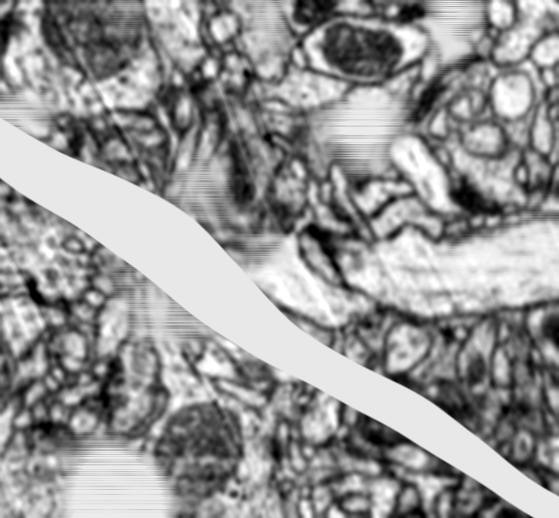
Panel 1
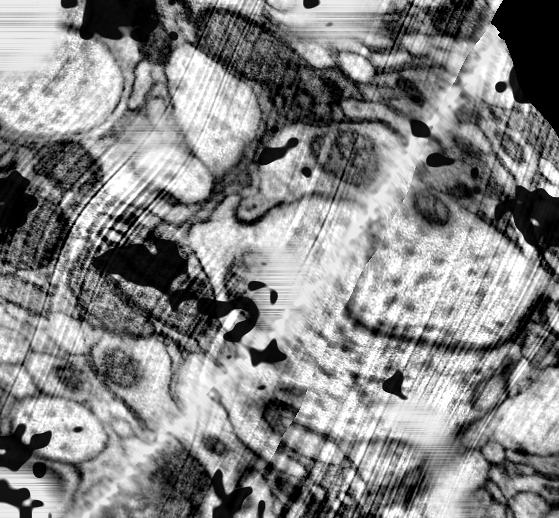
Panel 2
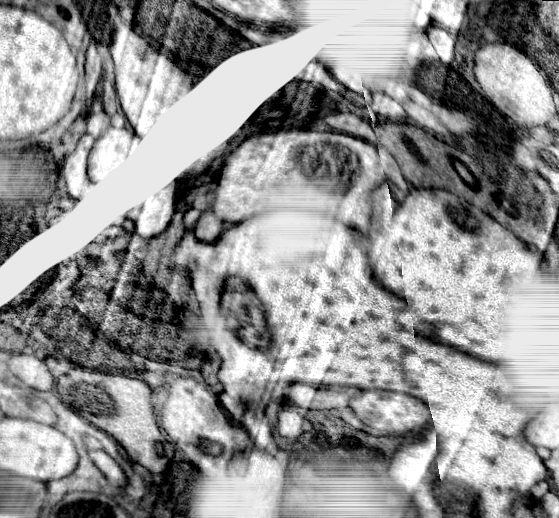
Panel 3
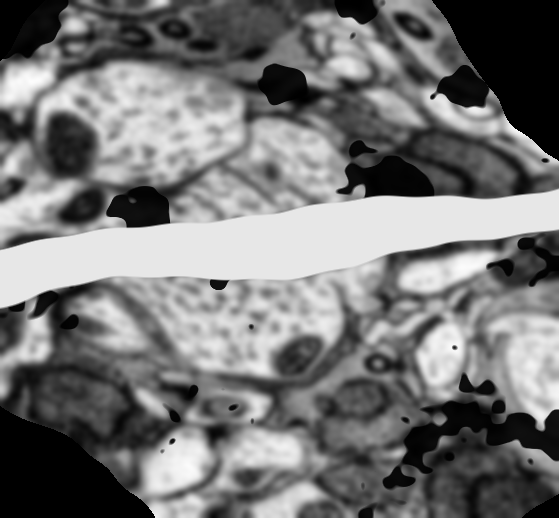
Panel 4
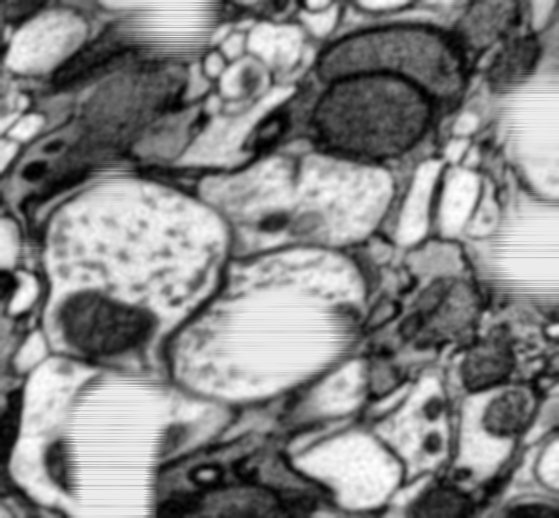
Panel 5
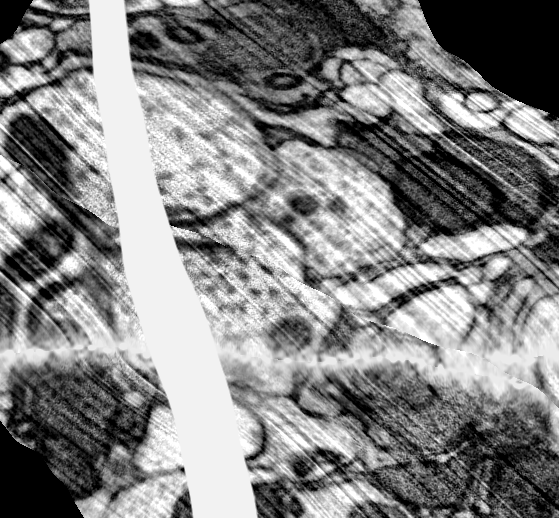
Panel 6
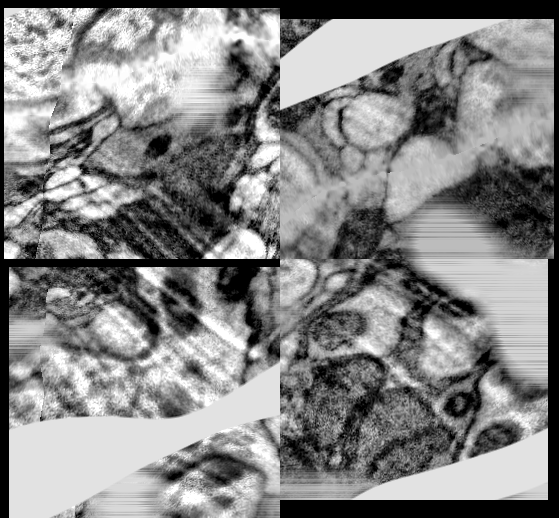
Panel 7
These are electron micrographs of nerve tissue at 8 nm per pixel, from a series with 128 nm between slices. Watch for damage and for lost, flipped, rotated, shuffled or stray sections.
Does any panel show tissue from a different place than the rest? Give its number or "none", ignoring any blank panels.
1

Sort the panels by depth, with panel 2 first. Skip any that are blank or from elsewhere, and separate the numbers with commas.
2, 3, 7, 4, 6, 5

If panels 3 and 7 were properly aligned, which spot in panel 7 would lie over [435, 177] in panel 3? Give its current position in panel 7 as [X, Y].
[144, 143]

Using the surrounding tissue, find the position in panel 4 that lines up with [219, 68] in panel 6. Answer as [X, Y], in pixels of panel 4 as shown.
[215, 64]

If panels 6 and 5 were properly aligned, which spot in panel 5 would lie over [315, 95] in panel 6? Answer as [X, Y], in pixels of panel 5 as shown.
[196, 116]

